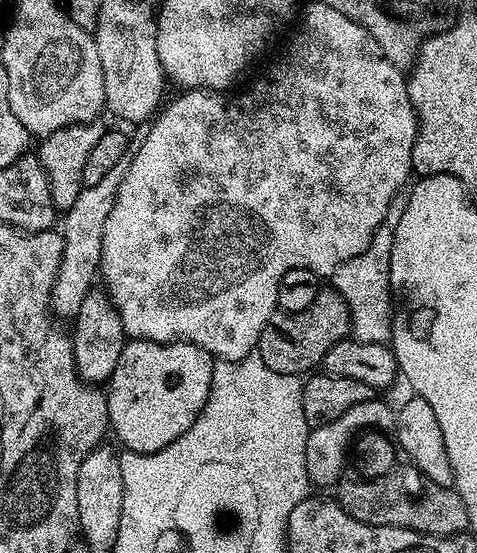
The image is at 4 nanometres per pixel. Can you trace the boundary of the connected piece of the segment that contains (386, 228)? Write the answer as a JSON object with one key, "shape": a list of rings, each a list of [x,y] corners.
{"shape":[[[397,198],[388,208],[386,218],[372,236],[370,246],[362,254],[338,265],[331,273],[331,287],[340,293],[348,307],[351,339],[358,342],[388,344],[392,339],[392,287],[390,286],[390,246],[394,242],[394,230],[398,226],[404,200]]]}

